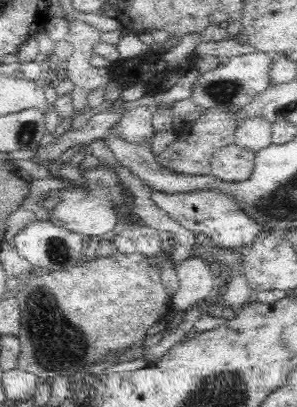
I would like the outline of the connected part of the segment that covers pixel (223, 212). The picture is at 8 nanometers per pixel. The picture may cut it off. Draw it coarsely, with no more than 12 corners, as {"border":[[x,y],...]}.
{"border":[[219,190],[152,191],[174,221],[212,245],[254,244],[258,222]]}

